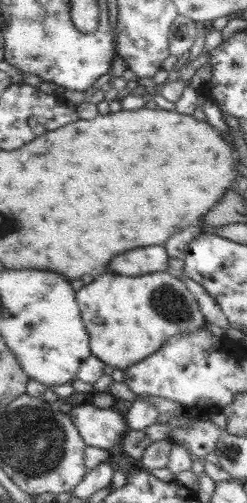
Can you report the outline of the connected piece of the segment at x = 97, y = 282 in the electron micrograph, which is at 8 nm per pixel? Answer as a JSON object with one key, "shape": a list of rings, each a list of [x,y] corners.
{"shape":[[[166,272],[140,274],[136,277],[126,275],[100,275],[88,285],[84,284],[75,292],[77,304],[81,311],[81,318],[89,335],[91,354],[95,355],[105,365],[114,369],[126,369],[154,353],[169,338],[181,333],[190,333],[202,326],[207,321],[202,316],[198,302],[186,284],[177,277]]]}

